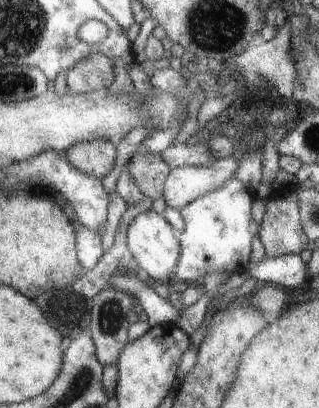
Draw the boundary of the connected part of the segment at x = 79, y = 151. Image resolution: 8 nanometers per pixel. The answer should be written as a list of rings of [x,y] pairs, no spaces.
[[[106,139],[81,141],[65,150],[65,158],[72,168],[97,179],[110,172],[114,157],[115,147]]]

